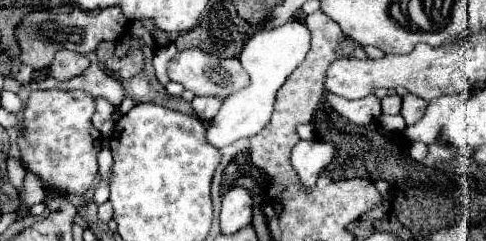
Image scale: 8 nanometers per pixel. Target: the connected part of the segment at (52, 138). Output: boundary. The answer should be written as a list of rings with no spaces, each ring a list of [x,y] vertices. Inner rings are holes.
[[[79,89],[33,91],[23,109],[23,129],[17,135],[21,165],[41,181],[43,191],[61,195],[85,195],[97,175],[97,153],[101,133],[93,127],[91,117],[95,99]]]

